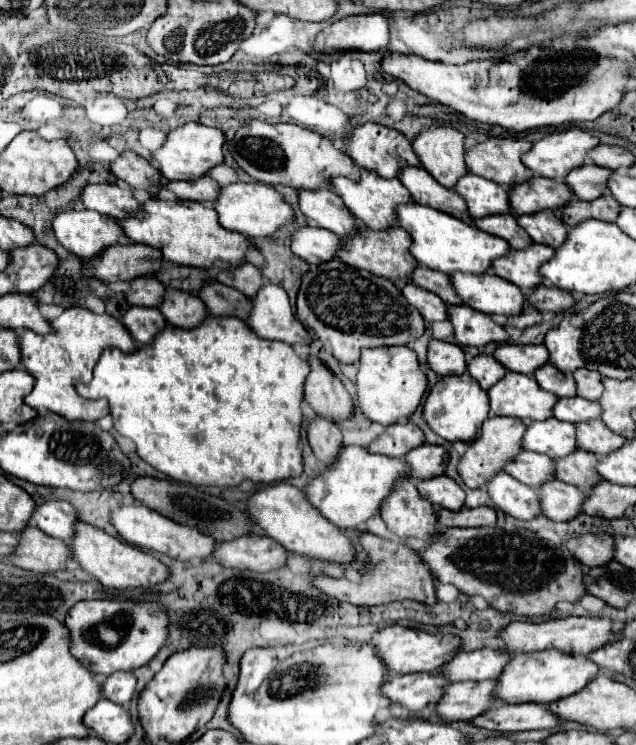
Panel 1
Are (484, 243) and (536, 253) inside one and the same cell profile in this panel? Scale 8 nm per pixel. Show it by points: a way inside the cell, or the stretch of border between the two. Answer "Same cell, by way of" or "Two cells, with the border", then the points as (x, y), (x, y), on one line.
Two cells, with the border (490, 271), (492, 263), (497, 258), (509, 255), (509, 252), (511, 252), (512, 249)

